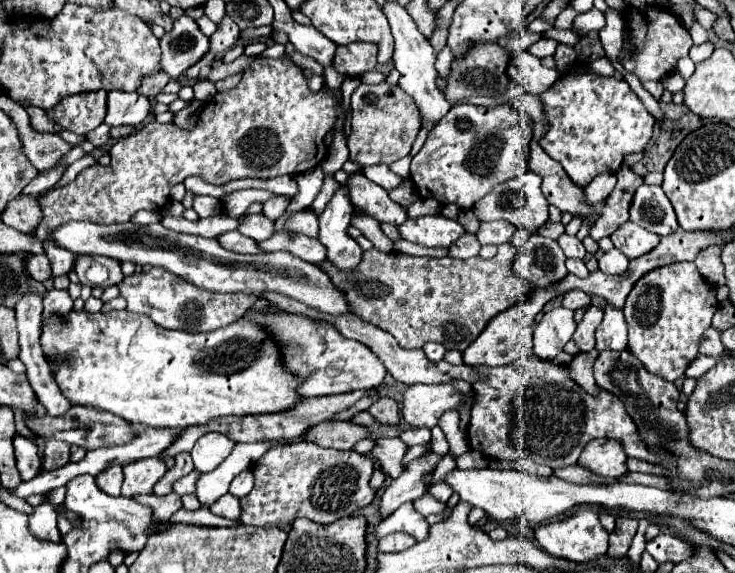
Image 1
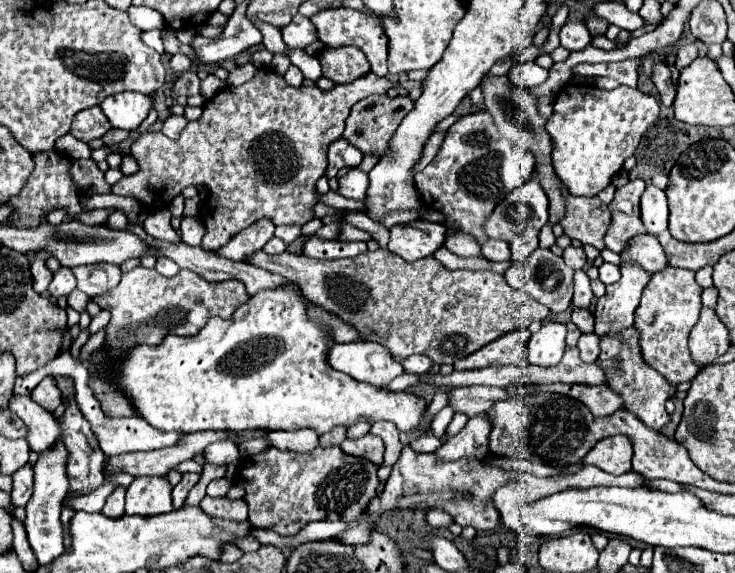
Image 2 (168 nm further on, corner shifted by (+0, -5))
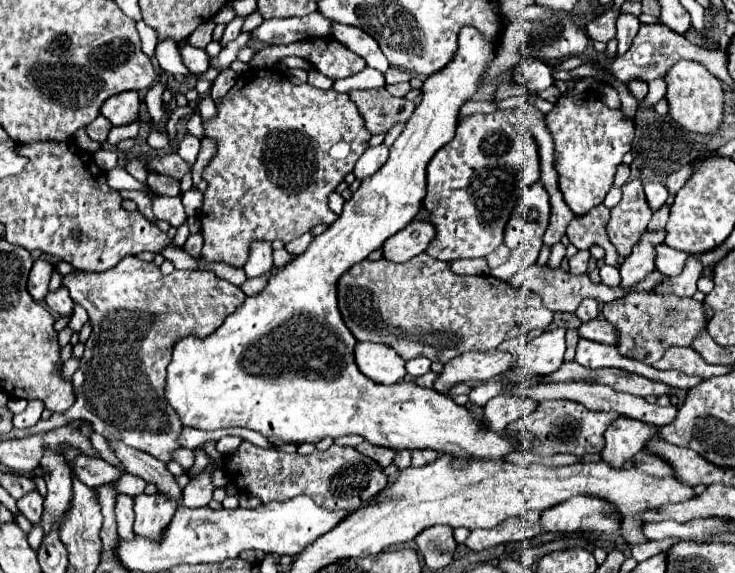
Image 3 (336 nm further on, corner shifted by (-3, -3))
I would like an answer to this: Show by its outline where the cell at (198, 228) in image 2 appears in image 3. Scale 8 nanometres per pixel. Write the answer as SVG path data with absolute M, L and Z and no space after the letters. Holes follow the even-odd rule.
M191 234L187 238L187 242L183 244L183 250L189 252L191 256L195 256L195 258L201 254L201 248L203 248L203 236L201 234Z

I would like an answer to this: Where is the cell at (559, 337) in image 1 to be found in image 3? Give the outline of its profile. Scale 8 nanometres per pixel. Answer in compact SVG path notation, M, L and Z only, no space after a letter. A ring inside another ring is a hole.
M555 328L549 332L543 332L539 338L533 338L519 346L519 356L515 362L515 370L525 376L547 376L553 374L563 364L565 354L565 328Z

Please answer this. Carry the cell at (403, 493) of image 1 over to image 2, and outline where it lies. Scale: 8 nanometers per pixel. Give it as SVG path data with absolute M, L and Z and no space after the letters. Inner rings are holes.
M480 414L468 420L464 430L444 442L434 454L444 462L462 460L462 458L486 458L488 454L488 434L490 434L490 418L488 414Z

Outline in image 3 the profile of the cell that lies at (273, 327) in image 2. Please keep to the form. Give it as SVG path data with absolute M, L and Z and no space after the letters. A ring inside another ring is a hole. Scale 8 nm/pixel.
M463 28L461 34L459 34L459 48L455 52L455 58L439 72L439 74L433 74L425 80L423 88L421 88L421 104L415 108L415 112L411 114L411 118L407 120L407 126L405 130L401 132L401 136L393 142L391 146L391 154L389 154L389 160L381 166L381 170L377 170L371 178L365 178L361 182L361 186L353 192L351 200L345 202L343 206L343 212L341 216L337 218L337 222L333 222L323 234L315 236L313 242L309 244L309 248L297 256L295 260L291 260L291 264L287 264L285 268L281 268L275 276L269 278L269 284L257 294L257 296L249 296L245 298L245 302L233 312L229 314L229 318L223 322L223 326L219 330L215 330L213 334L209 334L207 338L183 338L175 344L173 348L173 360L171 364L167 366L167 386L165 386L165 394L167 394L167 400L169 404L173 406L173 410L179 414L183 426L191 426L191 428L199 428L199 430L219 430L219 428L249 428L249 430L255 430L259 434L263 434L269 442L281 446L281 444L301 444L301 442L311 442L311 444L317 444L321 438L325 436L331 436L331 438L337 438L337 436L347 436L347 434L359 434L363 436L367 442L371 444L377 444L377 446L385 446L385 448L393 448L393 450L435 450L439 454L449 454L455 458L455 468L463 468L469 460L503 460L507 454L519 450L521 446L527 446L531 440L535 442L533 436L523 436L523 438L511 438L507 436L505 432L495 432L495 430L489 430L483 420L477 420L469 408L465 406L459 406L453 402L453 398L445 396L445 394L439 394L437 390L433 388L421 388L417 386L415 382L399 382L399 384L377 384L377 382L371 382L365 374L359 374L359 368L355 366L355 336L347 330L345 322L341 320L341 314L339 314L339 308L337 308L337 280L357 262L365 260L371 252L375 252L377 248L381 248L381 244L397 234L399 230L403 230L413 218L415 214L421 210L421 204L423 204L423 198L425 198L425 178L427 178L427 164L429 160L433 158L433 154L445 146L447 142L453 140L455 136L455 126L457 126L457 118L459 118L459 108L463 106L463 102L467 102L475 92L477 92L477 82L481 78L481 74L487 70L487 66L495 60L495 54L497 54L497 48L493 44L487 44L483 40L483 36L473 30L473 28Z

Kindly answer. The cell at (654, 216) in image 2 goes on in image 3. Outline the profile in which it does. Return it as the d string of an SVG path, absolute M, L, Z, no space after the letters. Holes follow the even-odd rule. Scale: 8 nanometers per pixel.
M647 182L645 184L645 194L647 194L647 202L649 202L649 206L653 210L659 210L665 204L667 196L669 196L667 188L663 184L659 184L659 182Z

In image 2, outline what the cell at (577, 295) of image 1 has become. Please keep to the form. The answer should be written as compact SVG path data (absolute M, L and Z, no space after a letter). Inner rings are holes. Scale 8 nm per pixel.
M574 308L574 310L572 310L572 322L574 322L582 332L592 332L592 330L594 330L592 312L590 312L588 308Z

